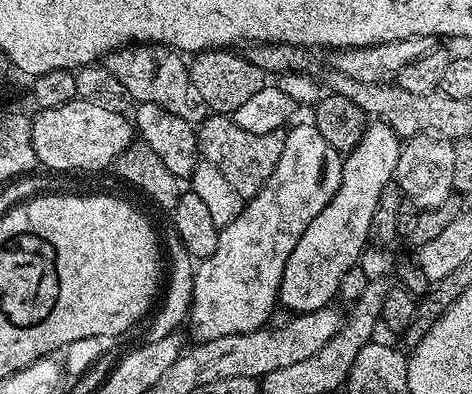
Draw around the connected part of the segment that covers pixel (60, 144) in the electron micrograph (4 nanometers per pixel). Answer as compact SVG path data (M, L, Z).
M76 98L60 108L38 109L31 137L35 148L39 148L37 161L44 169L52 168L47 170L55 174L99 172L102 168L110 169L115 159L133 143L133 124L122 112L104 110L93 102Z

